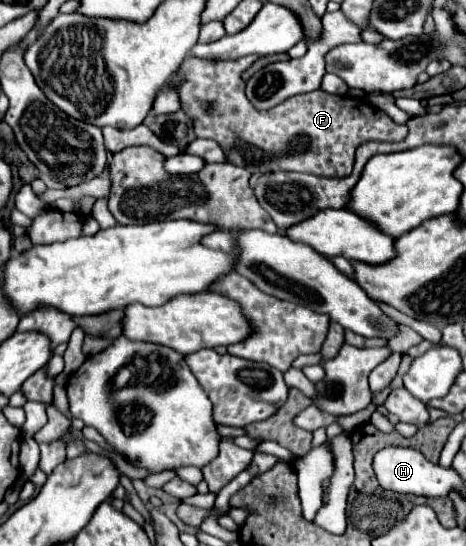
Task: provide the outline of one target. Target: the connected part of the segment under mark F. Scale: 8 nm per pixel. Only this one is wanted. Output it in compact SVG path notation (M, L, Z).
M246 56L230 62L214 62L214 60L200 60L200 58L186 58L180 66L178 74L182 84L178 86L182 110L192 118L194 132L198 138L210 138L222 146L224 152L240 152L242 156L228 156L228 160L236 166L250 170L252 174L268 174L278 170L294 170L294 172L308 172L318 176L348 176L354 166L354 152L362 142L380 140L380 142L400 142L406 138L408 128L396 124L380 112L370 102L366 104L362 98L328 94L324 90L314 90L310 94L300 94L288 98L280 106L270 110L254 110L250 100L246 98L246 82L242 80L242 72L248 70L258 58Z

